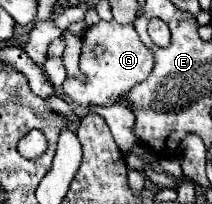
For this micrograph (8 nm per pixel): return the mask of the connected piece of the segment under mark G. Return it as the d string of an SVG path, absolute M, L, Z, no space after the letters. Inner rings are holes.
M115 20L111 22L99 22L83 34L83 46L81 46L81 56L79 56L79 70L85 76L85 80L79 78L67 78L63 82L63 92L67 98L71 98L77 106L89 106L89 104L113 104L117 98L125 92L129 92L135 84L143 82L155 66L153 52L141 42L139 34L131 24L117 24ZM95 46L103 46L103 54L95 54Z

